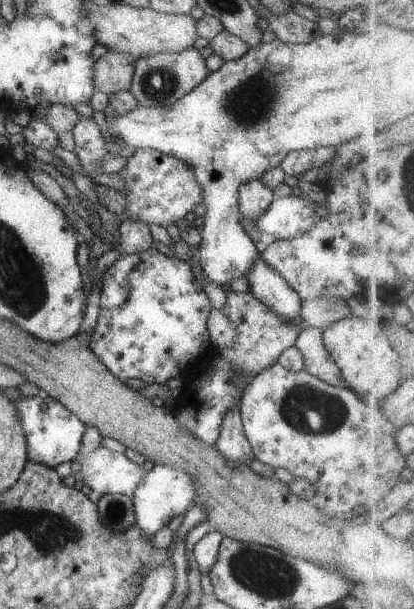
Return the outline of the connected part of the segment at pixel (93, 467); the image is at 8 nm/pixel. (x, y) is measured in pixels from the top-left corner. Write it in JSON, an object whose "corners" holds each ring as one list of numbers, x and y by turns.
{"corners":[[101,446,90,453,84,462,79,463,79,465,73,464,72,469,71,475,75,480,81,481,91,491,97,491,97,495,102,496,121,494,131,498,135,493,135,489,141,484,143,477,147,475,147,471,142,466,130,461,124,453,109,451,109,449]]}

